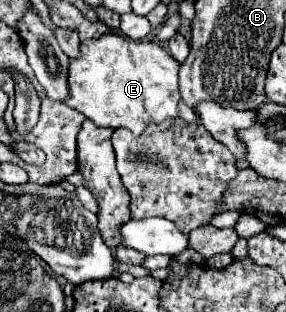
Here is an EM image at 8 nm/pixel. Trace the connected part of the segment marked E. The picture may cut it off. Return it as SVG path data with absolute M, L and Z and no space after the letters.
M103 34L95 40L81 42L81 56L77 60L69 62L69 100L67 104L81 114L85 114L89 120L93 120L99 126L107 128L129 128L135 136L139 136L149 124L161 124L167 118L177 118L179 114L179 68L181 64L161 46L155 42L135 42L127 40L121 34Z

